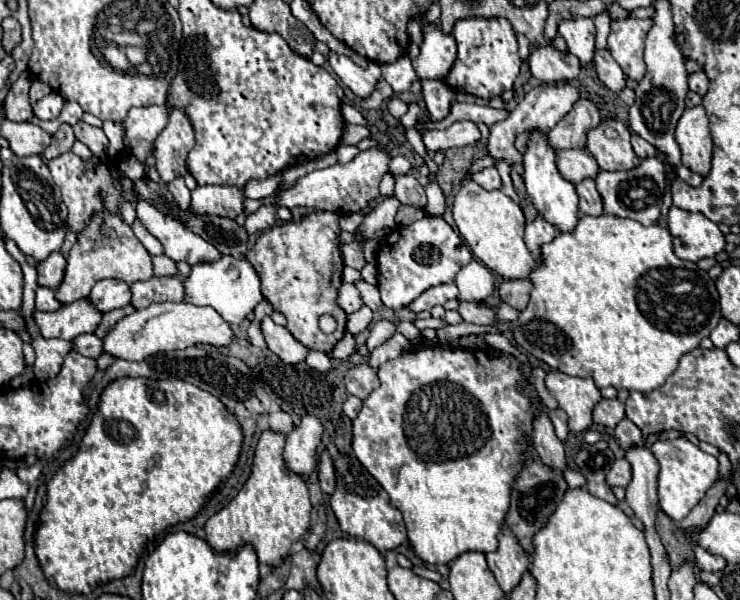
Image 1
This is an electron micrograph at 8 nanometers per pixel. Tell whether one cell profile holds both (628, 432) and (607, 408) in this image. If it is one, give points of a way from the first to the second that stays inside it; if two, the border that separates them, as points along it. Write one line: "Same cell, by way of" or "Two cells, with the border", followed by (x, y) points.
Two cells, with the border (612, 432), (614, 428), (617, 426), (617, 423), (620, 423), (621, 419), (624, 419), (626, 416)

